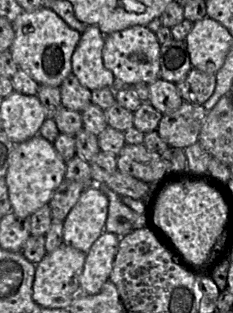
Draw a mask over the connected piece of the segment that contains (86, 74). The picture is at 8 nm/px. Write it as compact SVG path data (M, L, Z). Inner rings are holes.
M87 26L72 55L72 73L90 91L113 89L114 75L103 63L104 43L105 35L99 28Z

